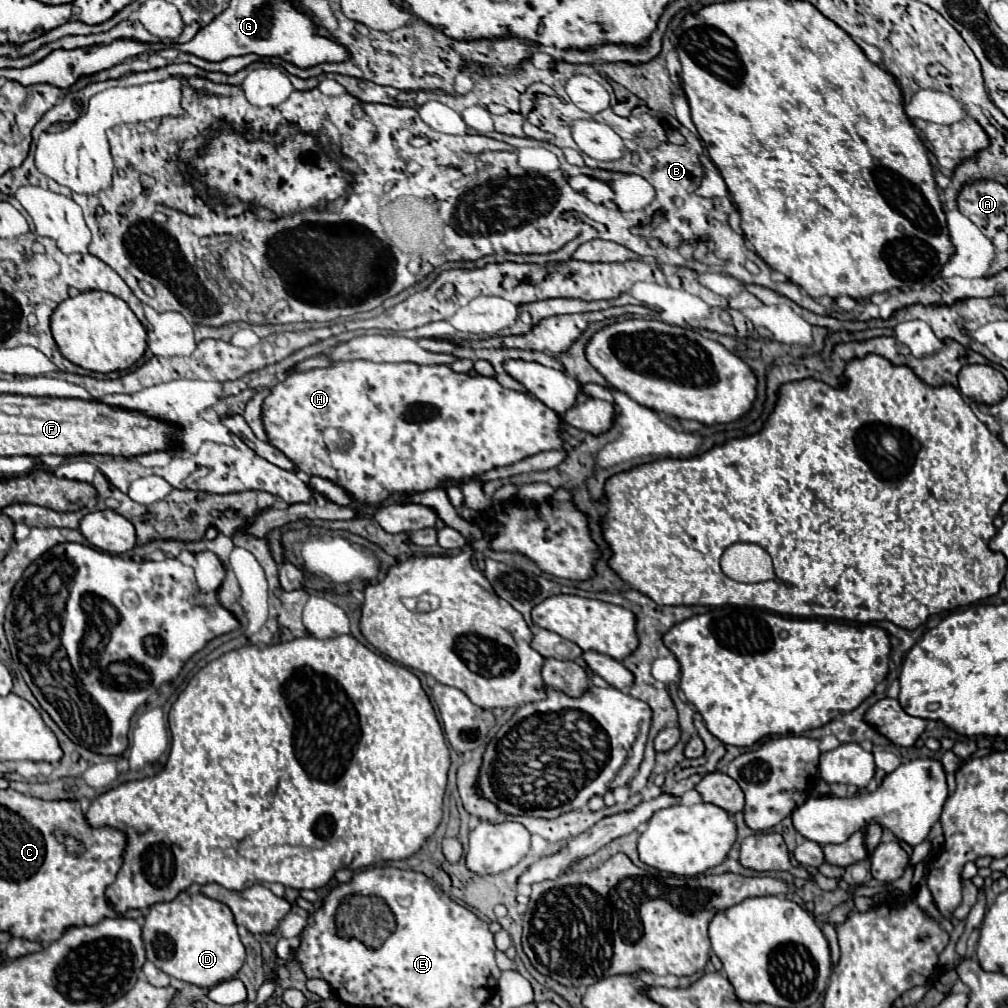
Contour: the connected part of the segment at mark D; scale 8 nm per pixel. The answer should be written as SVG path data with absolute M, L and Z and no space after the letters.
M183 891L173 901L151 905L143 925L143 943L147 959L161 971L207 989L233 979L245 962L245 946L237 935L231 909L203 893Z

